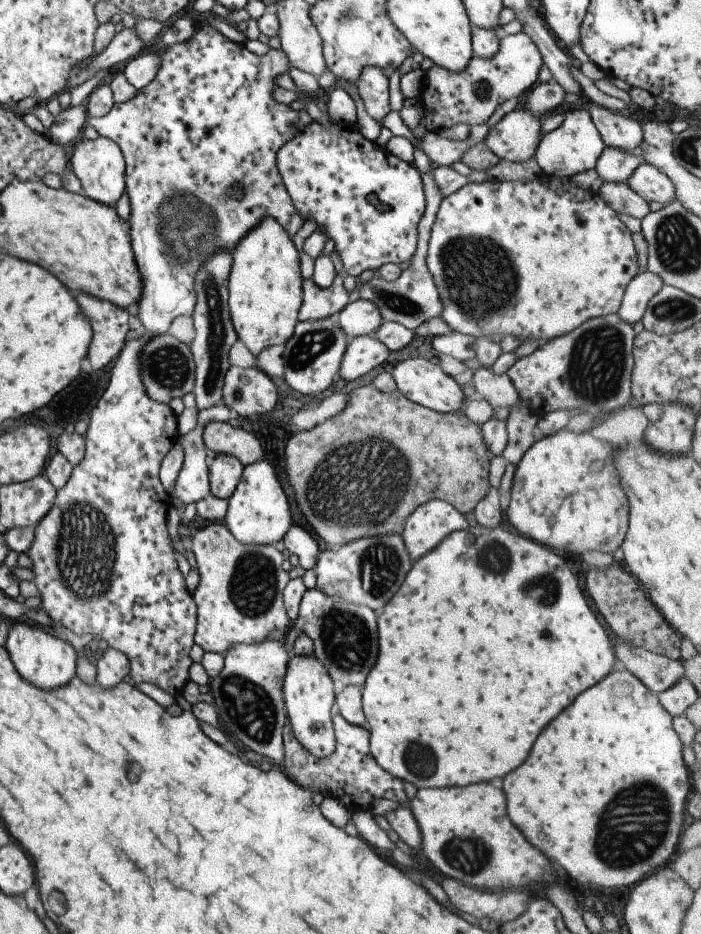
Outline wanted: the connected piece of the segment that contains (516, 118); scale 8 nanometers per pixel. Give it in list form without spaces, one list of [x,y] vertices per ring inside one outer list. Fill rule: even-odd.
[[[523,108],[510,111],[496,126],[488,128],[487,149],[491,150],[500,160],[521,163],[534,157],[537,146],[542,138],[542,122]]]

